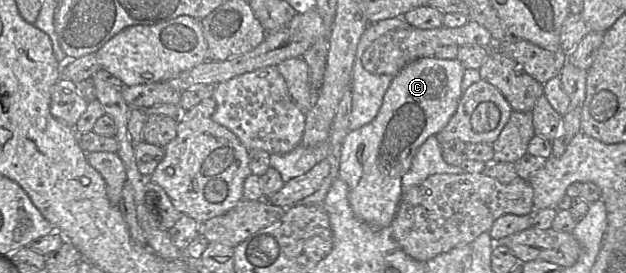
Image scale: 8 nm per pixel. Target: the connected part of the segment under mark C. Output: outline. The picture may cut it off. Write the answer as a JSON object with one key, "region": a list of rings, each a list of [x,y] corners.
{"region":[[[435,57],[421,58],[406,65],[391,81],[387,91],[384,94],[382,105],[375,116],[375,118],[368,124],[362,126],[359,129],[348,131],[343,142],[340,151],[340,163],[338,169],[338,177],[343,180],[348,186],[348,202],[354,216],[375,229],[387,228],[391,225],[396,212],[398,210],[400,201],[402,199],[402,177],[409,170],[413,157],[415,156],[418,148],[426,141],[430,136],[437,135],[450,121],[452,116],[457,110],[459,100],[462,96],[461,82],[464,75],[464,67],[459,60],[456,59],[438,59]]]}

